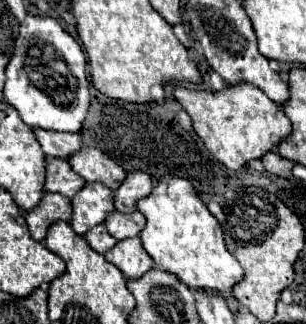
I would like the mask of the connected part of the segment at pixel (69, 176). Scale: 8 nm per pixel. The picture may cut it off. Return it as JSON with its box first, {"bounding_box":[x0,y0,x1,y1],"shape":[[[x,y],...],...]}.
{"bounding_box":[45,159,85,197],"shape":[[[47,159],[47,181],[45,191],[61,193],[65,197],[73,197],[79,189],[85,187],[85,179],[81,179],[65,159]]]}

